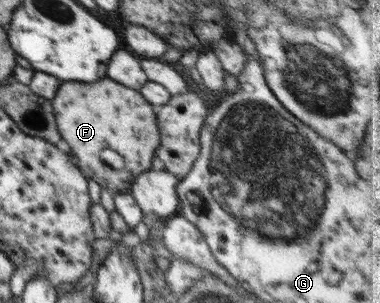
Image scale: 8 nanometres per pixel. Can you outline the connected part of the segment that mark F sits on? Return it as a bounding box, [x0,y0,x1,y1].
[54,79,160,192]

